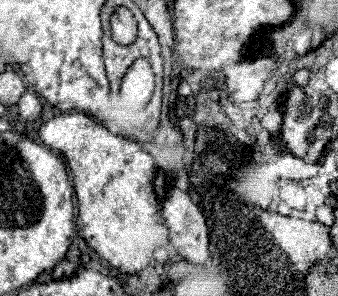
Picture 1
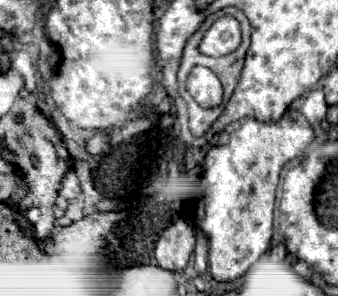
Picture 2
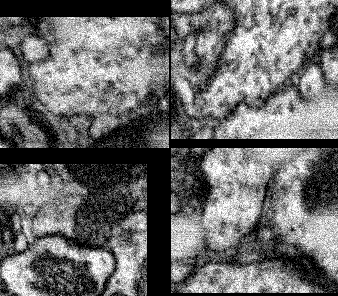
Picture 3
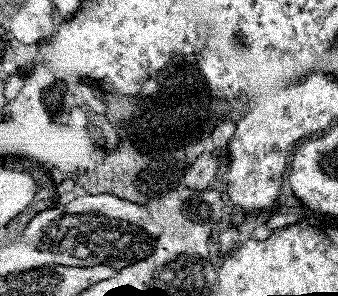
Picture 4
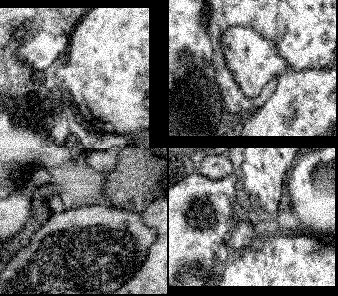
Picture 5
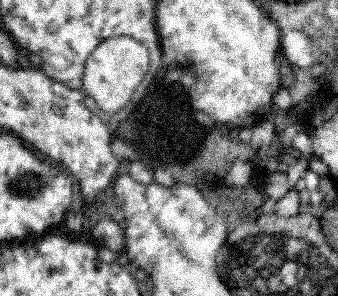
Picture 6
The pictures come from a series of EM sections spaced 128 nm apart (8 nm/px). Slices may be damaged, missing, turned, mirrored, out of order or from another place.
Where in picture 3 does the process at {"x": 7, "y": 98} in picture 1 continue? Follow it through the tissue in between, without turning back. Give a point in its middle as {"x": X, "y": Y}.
{"x": 333, "y": 64}

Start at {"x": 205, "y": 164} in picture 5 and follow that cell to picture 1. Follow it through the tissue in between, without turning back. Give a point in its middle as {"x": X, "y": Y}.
{"x": 187, "y": 231}

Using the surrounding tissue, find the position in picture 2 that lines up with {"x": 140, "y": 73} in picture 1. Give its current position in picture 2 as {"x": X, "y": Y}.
{"x": 205, "y": 81}

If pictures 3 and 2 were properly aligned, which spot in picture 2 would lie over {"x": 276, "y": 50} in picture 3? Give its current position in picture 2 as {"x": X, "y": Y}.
{"x": 285, "y": 66}

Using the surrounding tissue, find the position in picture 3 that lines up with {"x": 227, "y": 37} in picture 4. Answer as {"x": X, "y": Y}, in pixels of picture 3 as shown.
{"x": 213, "y": 60}

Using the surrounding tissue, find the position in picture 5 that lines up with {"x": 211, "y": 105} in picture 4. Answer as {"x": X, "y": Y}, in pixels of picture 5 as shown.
{"x": 212, "y": 121}

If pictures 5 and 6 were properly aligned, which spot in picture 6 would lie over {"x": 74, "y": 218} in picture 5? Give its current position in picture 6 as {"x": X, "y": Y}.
{"x": 289, "y": 224}

